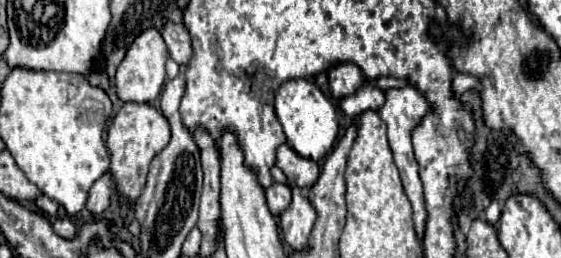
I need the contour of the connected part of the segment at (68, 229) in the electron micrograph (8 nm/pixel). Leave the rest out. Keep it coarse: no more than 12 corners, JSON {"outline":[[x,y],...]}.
{"outline":[[69,217],[55,219],[55,233],[73,239],[75,225]]}

